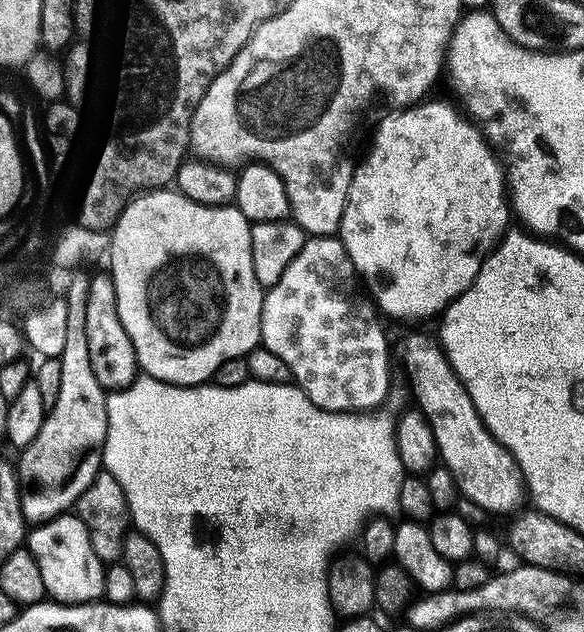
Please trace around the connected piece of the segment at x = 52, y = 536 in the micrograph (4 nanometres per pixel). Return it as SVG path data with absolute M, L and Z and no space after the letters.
M75 514L55 516L45 524L35 525L26 537L26 547L38 562L42 582L46 582L46 593L53 601L62 604L90 604L104 595L105 561L94 554L90 546L90 534Z

